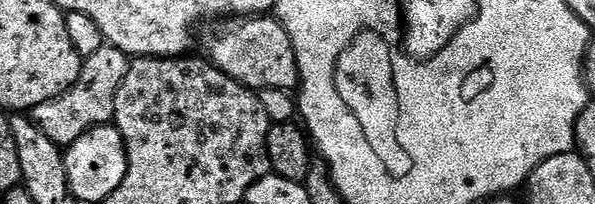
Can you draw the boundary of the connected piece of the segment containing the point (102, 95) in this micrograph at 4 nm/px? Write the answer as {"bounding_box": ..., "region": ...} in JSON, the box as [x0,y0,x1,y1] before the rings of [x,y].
{"bounding_box":[32,45,131,149],"region":[[[104,45],[99,51],[92,53],[92,57],[84,59],[78,80],[59,99],[34,107],[32,118],[44,133],[44,137],[48,137],[48,141],[52,141],[57,147],[65,149],[80,141],[80,137],[84,137],[84,133],[92,128],[113,124],[116,93],[131,62],[131,56],[109,45]]]}

